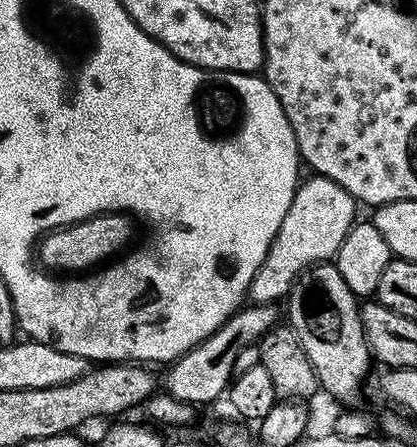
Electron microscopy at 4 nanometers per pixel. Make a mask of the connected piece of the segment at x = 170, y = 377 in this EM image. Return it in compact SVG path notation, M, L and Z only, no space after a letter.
M247 304L235 311L217 332L213 332L201 344L197 344L189 352L185 352L166 367L166 393L178 401L183 401L196 408L202 408L206 402L222 399L229 389L233 377L233 360L237 360L245 348L256 345L280 321L281 314L275 311L274 305Z

